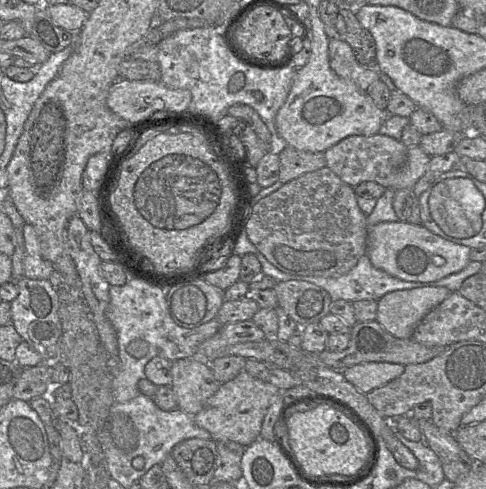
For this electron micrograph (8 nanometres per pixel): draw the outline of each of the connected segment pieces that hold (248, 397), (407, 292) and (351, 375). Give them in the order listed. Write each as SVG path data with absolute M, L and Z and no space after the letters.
M245 370L232 380L220 385L194 415L197 426L205 429L215 441L233 441L247 447L260 437L263 419L280 391L269 382L252 377Z
M445 287L396 290L378 300L376 321L398 339L410 339L421 320L452 292Z
M360 363L344 369L343 375L357 390L368 394L399 377L405 367L398 363Z

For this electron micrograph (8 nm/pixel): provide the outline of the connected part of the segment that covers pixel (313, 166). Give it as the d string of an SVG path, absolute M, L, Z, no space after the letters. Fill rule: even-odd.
M285 143L283 150L279 153L279 160L278 181L283 184L326 166L324 152L302 151Z

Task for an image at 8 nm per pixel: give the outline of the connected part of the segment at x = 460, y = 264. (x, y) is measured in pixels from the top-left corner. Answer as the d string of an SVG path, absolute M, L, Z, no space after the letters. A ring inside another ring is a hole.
M407 221L381 222L368 228L367 255L372 265L404 281L430 282L457 273L469 264L470 249Z

